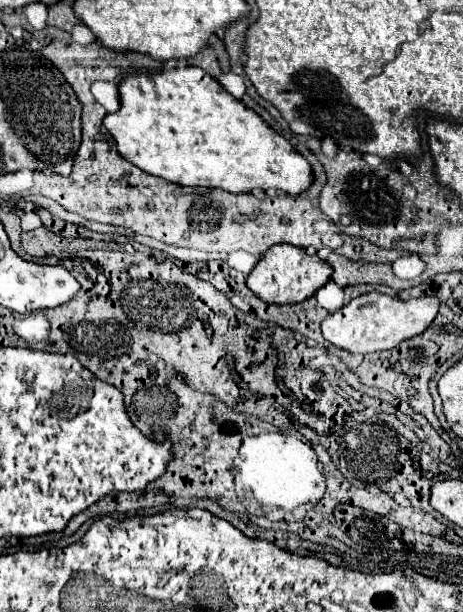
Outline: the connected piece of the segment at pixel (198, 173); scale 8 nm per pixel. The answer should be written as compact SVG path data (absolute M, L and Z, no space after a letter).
M177 67L161 73L129 73L121 85L121 109L105 117L105 127L117 141L119 155L149 175L189 187L219 187L229 193L253 193L253 189L277 189L291 197L313 183L309 161L271 129L253 109L229 95L199 67Z

